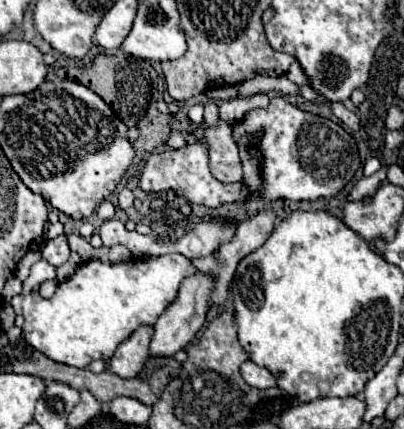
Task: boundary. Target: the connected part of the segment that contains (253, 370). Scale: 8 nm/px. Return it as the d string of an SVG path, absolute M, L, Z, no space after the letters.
M246 360L246 362L240 366L240 372L242 372L244 380L246 380L250 386L256 386L256 388L260 388L260 390L276 386L276 378L272 376L272 372L270 372L268 368L262 368L262 366L254 364L252 360Z

